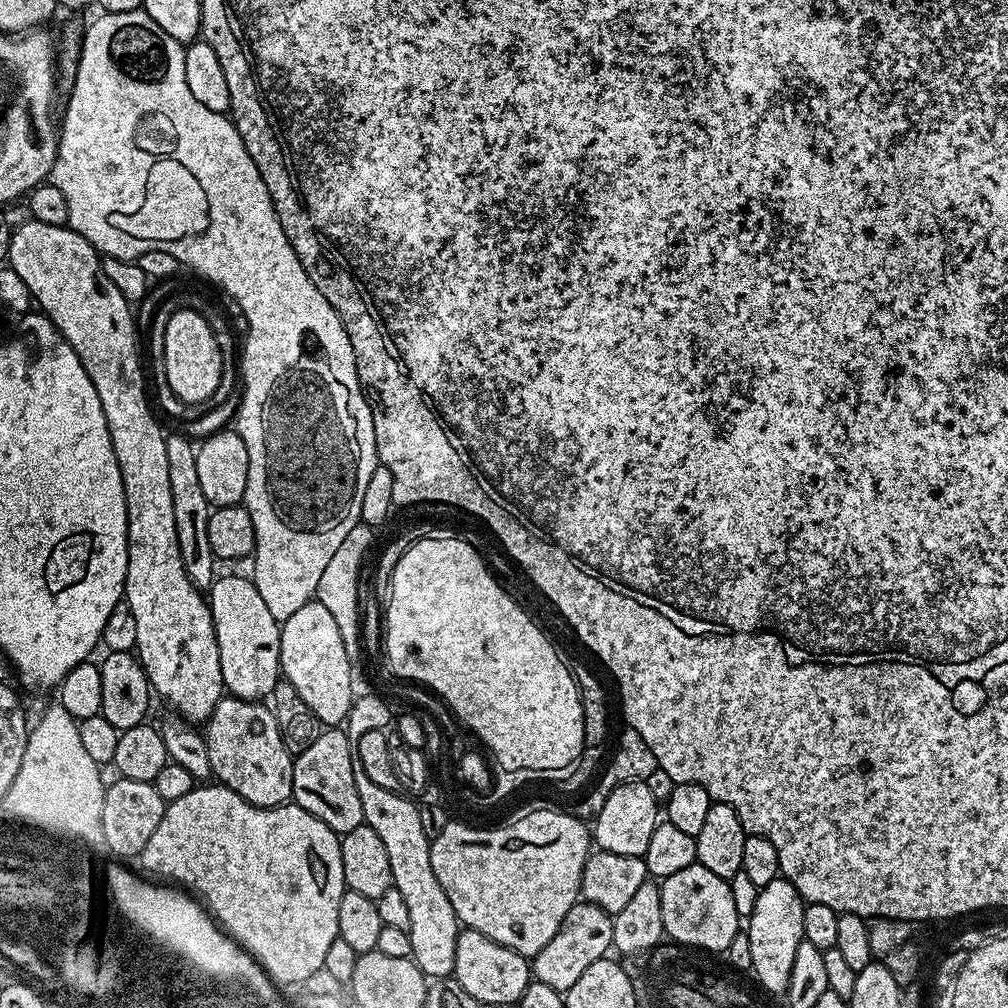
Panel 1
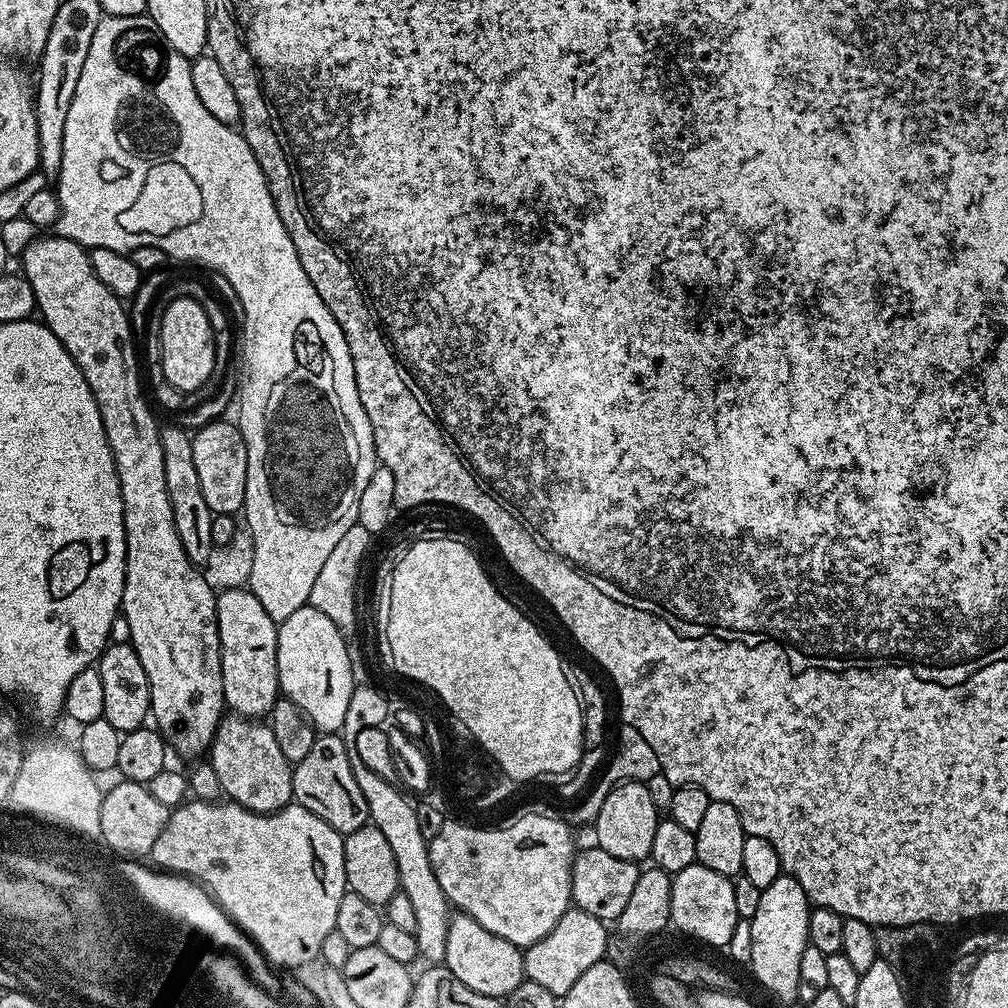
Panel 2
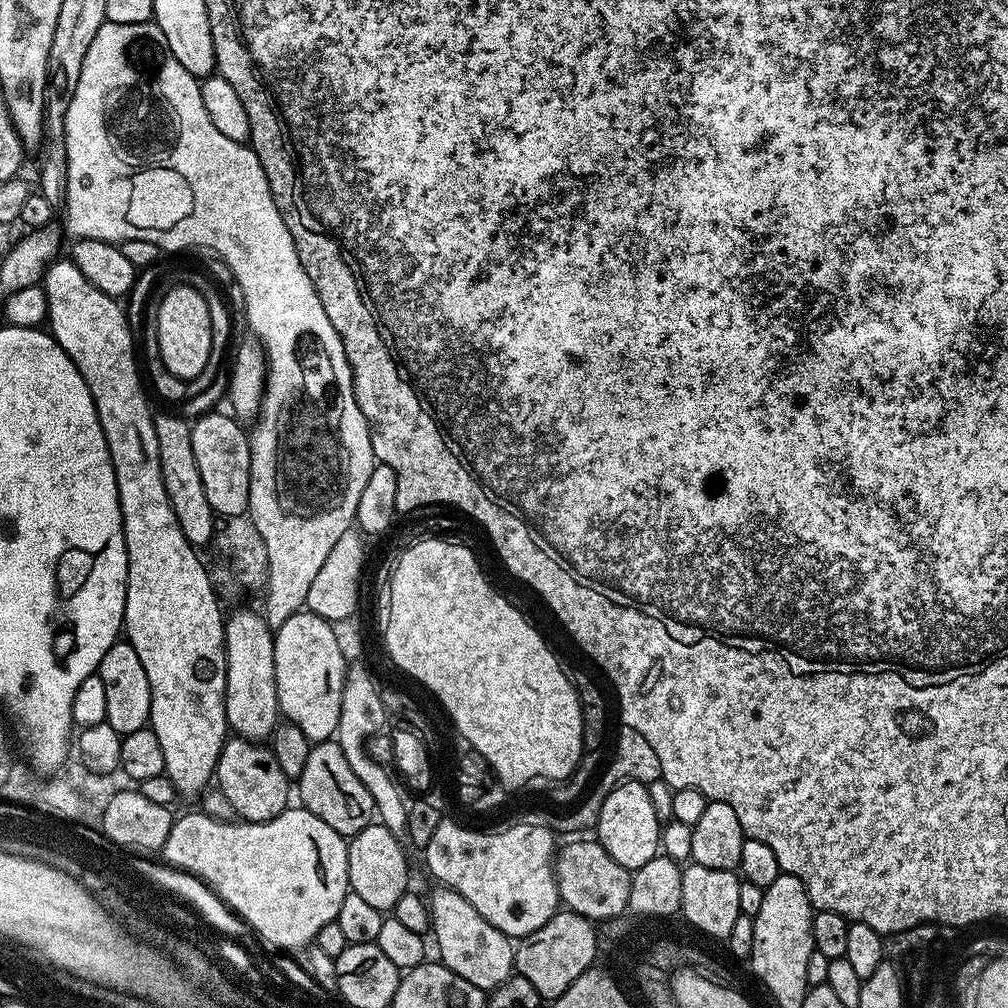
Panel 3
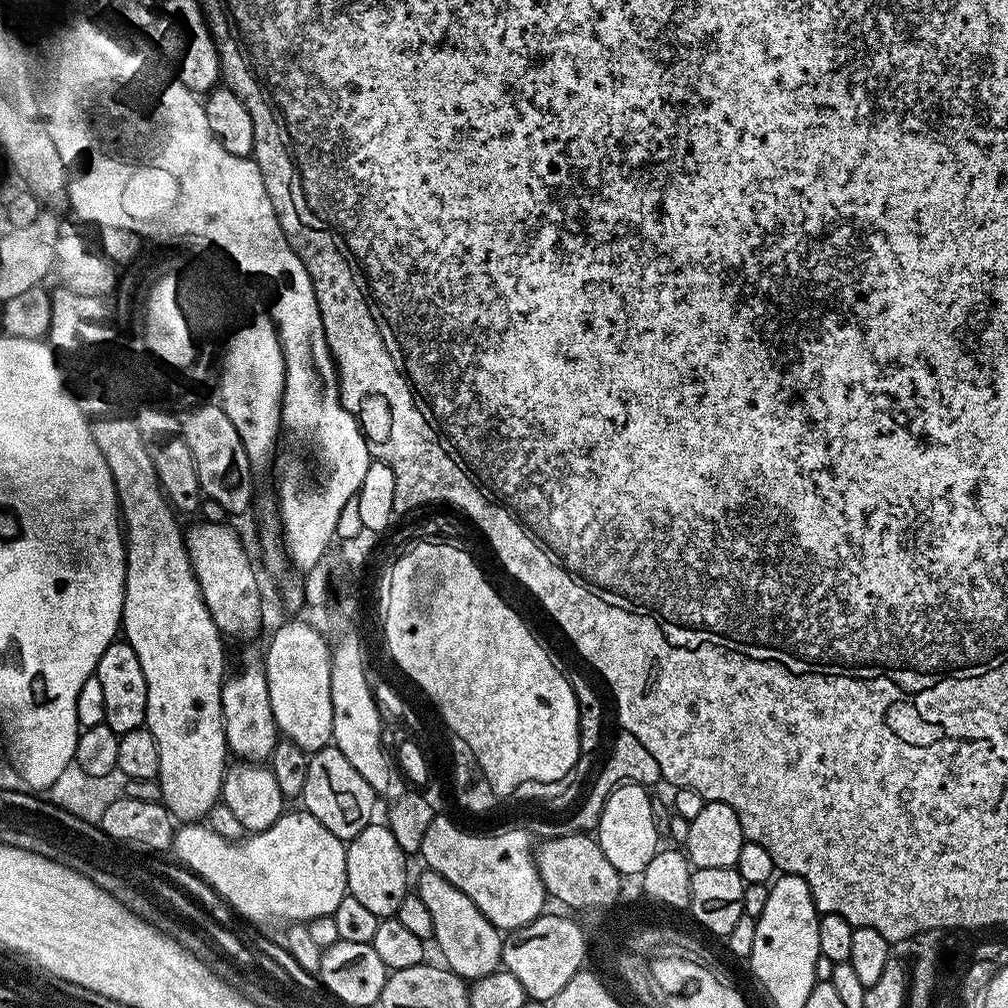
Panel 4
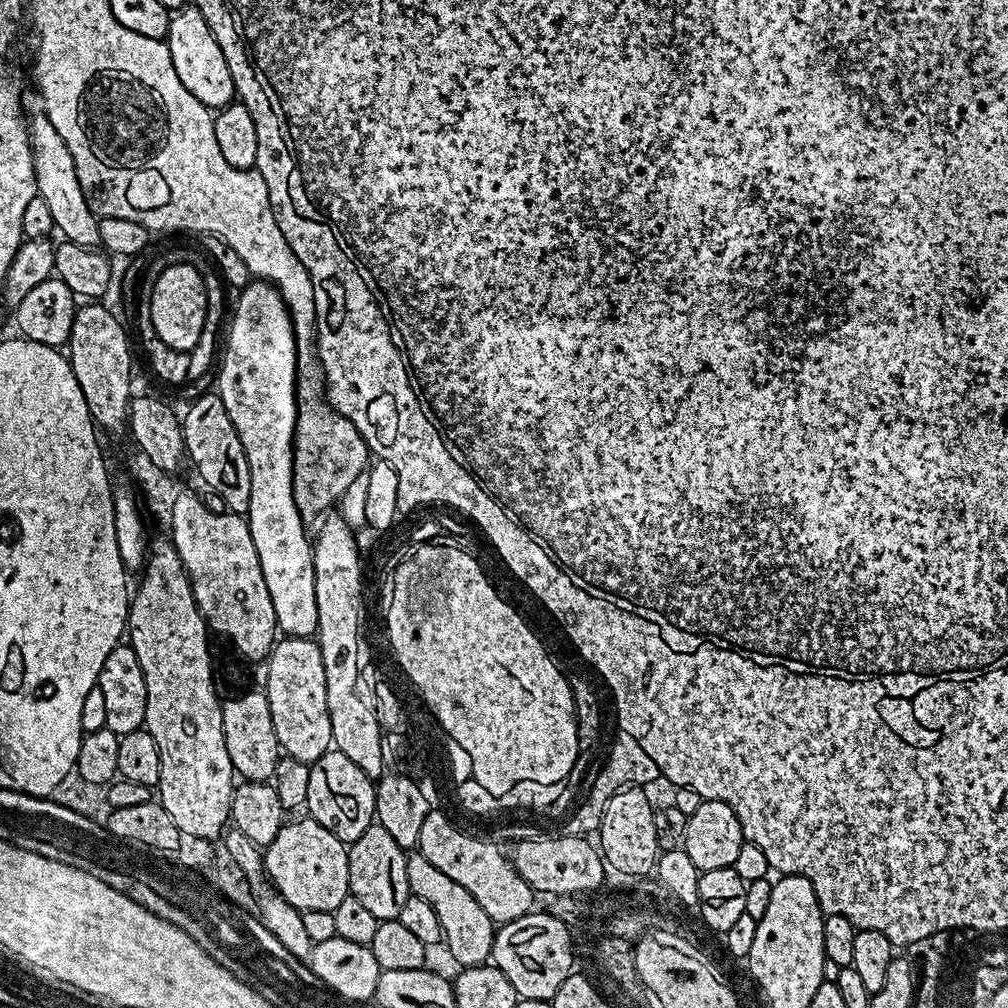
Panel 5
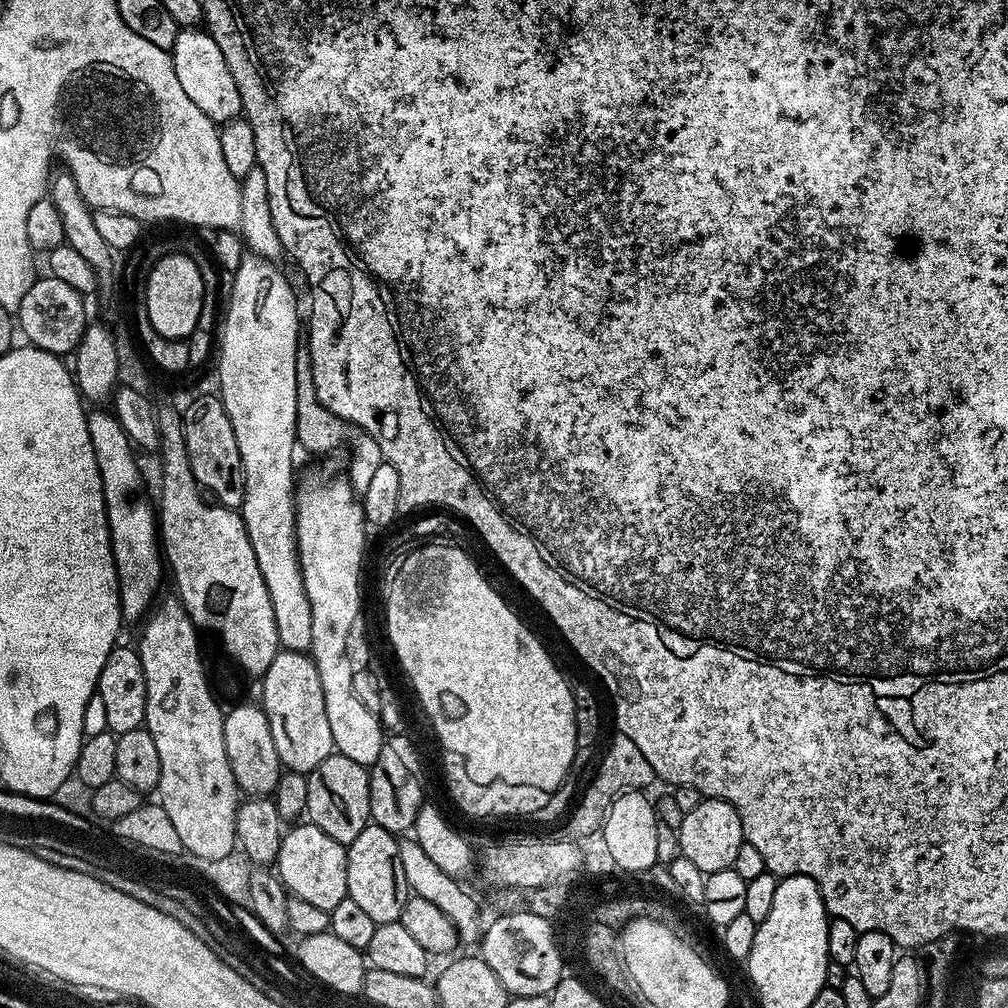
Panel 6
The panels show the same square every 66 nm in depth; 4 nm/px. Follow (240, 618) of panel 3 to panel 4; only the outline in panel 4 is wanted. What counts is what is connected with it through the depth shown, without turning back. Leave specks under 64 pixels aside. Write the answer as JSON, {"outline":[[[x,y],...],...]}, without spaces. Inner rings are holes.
{"outline":[[[248,652],[244,656],[244,669],[227,677],[220,689],[224,733],[229,753],[244,762],[264,762],[269,759],[278,739],[274,722],[274,710],[270,710],[268,679],[264,673],[264,662],[259,655]]]}

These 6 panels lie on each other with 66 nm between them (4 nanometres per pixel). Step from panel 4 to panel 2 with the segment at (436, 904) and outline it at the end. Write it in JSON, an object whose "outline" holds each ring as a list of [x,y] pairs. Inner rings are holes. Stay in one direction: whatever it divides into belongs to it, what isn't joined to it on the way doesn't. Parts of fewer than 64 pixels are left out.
{"outline":[[[456,914],[449,919],[446,934],[446,954],[443,963],[470,990],[478,990],[478,994],[506,998],[526,978],[524,975],[524,952],[515,948],[506,938],[498,938],[490,934],[474,918]]]}

